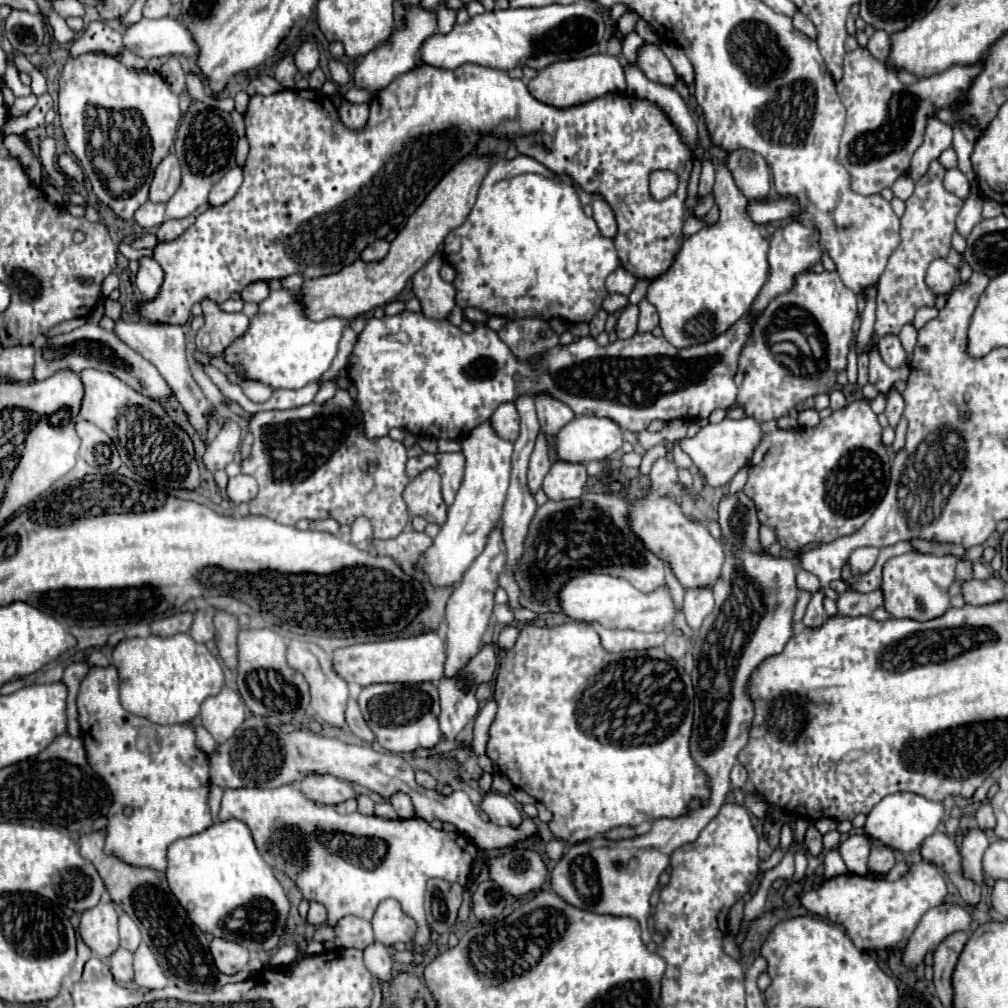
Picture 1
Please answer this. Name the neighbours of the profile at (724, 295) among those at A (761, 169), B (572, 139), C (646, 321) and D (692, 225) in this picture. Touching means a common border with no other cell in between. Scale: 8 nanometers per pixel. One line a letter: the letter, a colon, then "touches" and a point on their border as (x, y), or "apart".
A: touches (728, 168)
B: touches (671, 262)
C: touches (655, 309)
D: touches (692, 235)

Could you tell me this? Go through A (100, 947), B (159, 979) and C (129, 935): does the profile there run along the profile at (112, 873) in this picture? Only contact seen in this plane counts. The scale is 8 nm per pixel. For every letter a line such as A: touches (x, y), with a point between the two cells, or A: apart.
A: touches (114, 903)
B: touches (157, 961)
C: touches (135, 923)

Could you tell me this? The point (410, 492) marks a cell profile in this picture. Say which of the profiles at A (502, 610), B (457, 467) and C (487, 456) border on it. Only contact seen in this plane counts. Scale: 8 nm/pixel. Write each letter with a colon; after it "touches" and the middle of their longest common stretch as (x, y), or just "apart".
A: apart
B: touches (440, 488)
C: touches (446, 516)

